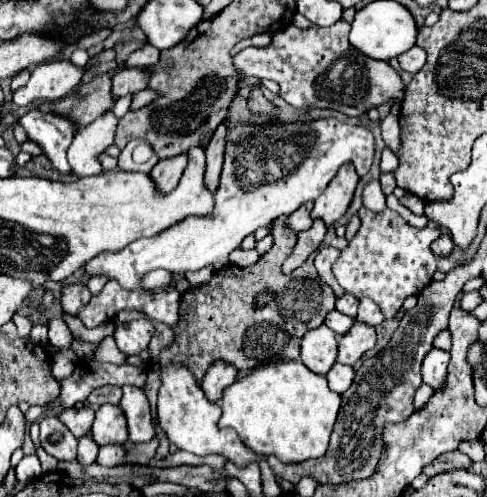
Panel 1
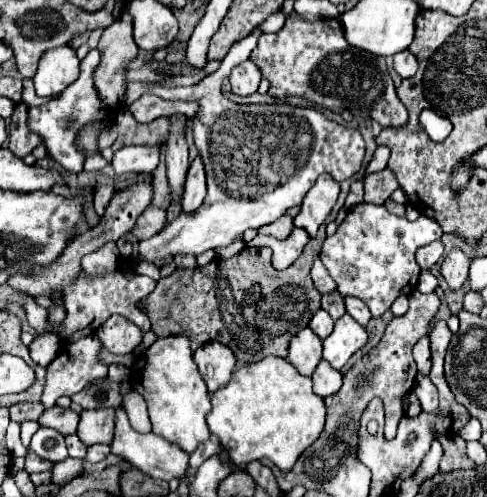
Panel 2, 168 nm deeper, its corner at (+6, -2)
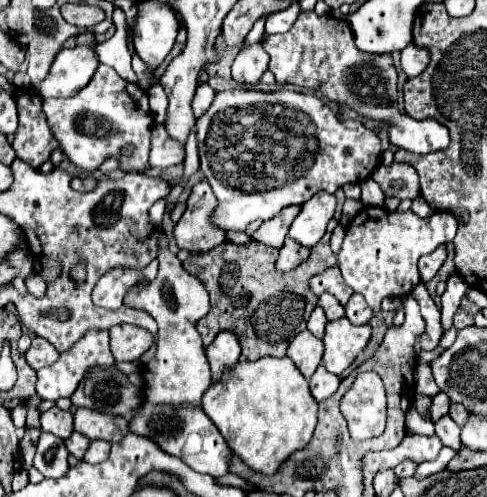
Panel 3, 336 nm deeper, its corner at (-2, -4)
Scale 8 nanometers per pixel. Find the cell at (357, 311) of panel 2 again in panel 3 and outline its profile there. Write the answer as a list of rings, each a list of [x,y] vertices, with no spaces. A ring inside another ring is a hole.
[[[353,293],[345,306],[345,316],[352,325],[364,325],[370,321],[374,311],[368,307],[360,293]]]

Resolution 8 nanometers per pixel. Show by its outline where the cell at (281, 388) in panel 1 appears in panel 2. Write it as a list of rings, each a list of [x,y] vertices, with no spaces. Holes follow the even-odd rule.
[[[266,357],[234,371],[230,383],[212,395],[208,429],[226,447],[236,465],[248,465],[254,459],[270,459],[282,471],[290,471],[298,457],[320,437],[326,421],[322,397],[334,395],[342,387],[342,373],[322,361],[310,377],[304,377],[288,359]]]

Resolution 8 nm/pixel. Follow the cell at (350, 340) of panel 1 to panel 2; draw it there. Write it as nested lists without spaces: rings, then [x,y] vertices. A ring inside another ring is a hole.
[[[344,315],[336,321],[332,335],[324,339],[324,359],[334,369],[342,369],[346,361],[366,345],[366,341],[368,341],[366,329],[350,315]]]

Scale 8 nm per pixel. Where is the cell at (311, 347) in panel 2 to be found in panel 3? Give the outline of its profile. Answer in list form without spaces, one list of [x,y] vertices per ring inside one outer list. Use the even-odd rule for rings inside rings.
[[[302,331],[298,333],[290,345],[288,345],[288,351],[286,355],[294,361],[294,365],[298,367],[298,371],[310,379],[312,373],[316,371],[316,367],[320,365],[320,357],[324,353],[324,345],[320,339],[312,337],[312,333],[308,331]]]

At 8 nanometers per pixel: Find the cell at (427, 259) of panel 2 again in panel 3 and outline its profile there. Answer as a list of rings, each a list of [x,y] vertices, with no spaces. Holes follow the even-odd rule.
[[[440,245],[440,247],[436,247],[436,251],[432,251],[432,253],[424,255],[424,257],[420,257],[420,261],[418,261],[420,279],[422,279],[424,283],[430,281],[430,279],[436,275],[436,271],[442,267],[444,261],[446,261],[446,247],[444,247],[444,245]]]

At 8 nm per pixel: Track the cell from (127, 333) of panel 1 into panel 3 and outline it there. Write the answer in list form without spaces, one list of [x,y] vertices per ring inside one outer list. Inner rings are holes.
[[[116,325],[110,329],[110,351],[116,361],[138,361],[154,343],[154,335],[134,325]]]

